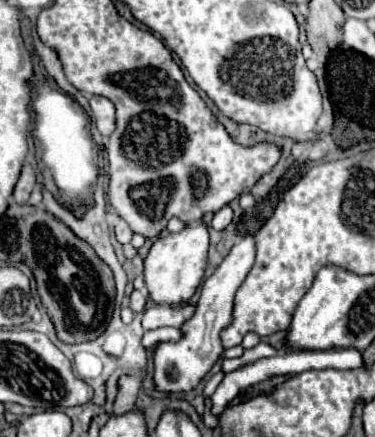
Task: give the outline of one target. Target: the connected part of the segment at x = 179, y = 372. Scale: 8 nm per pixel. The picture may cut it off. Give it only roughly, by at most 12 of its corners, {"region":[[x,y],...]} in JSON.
{"region":[[243,237],[203,283],[181,339],[153,355],[153,383],[189,393],[223,355],[233,295],[255,261]]}

